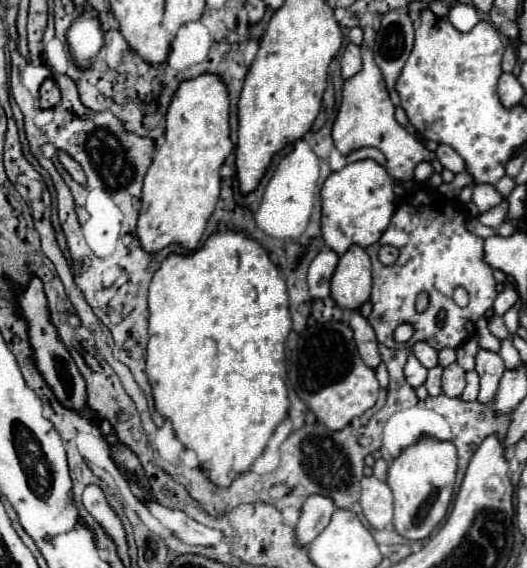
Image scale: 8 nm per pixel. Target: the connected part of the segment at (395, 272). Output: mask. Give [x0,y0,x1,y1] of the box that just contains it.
[366,191,498,351]

